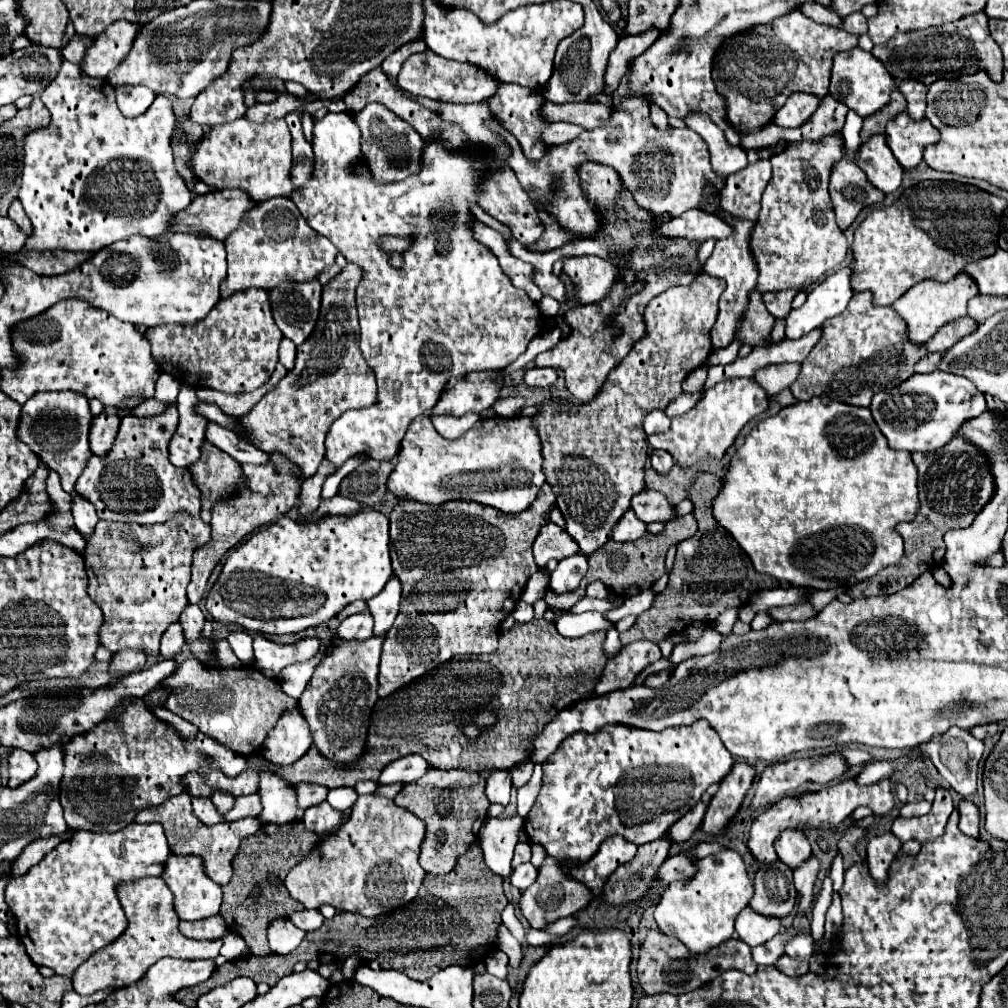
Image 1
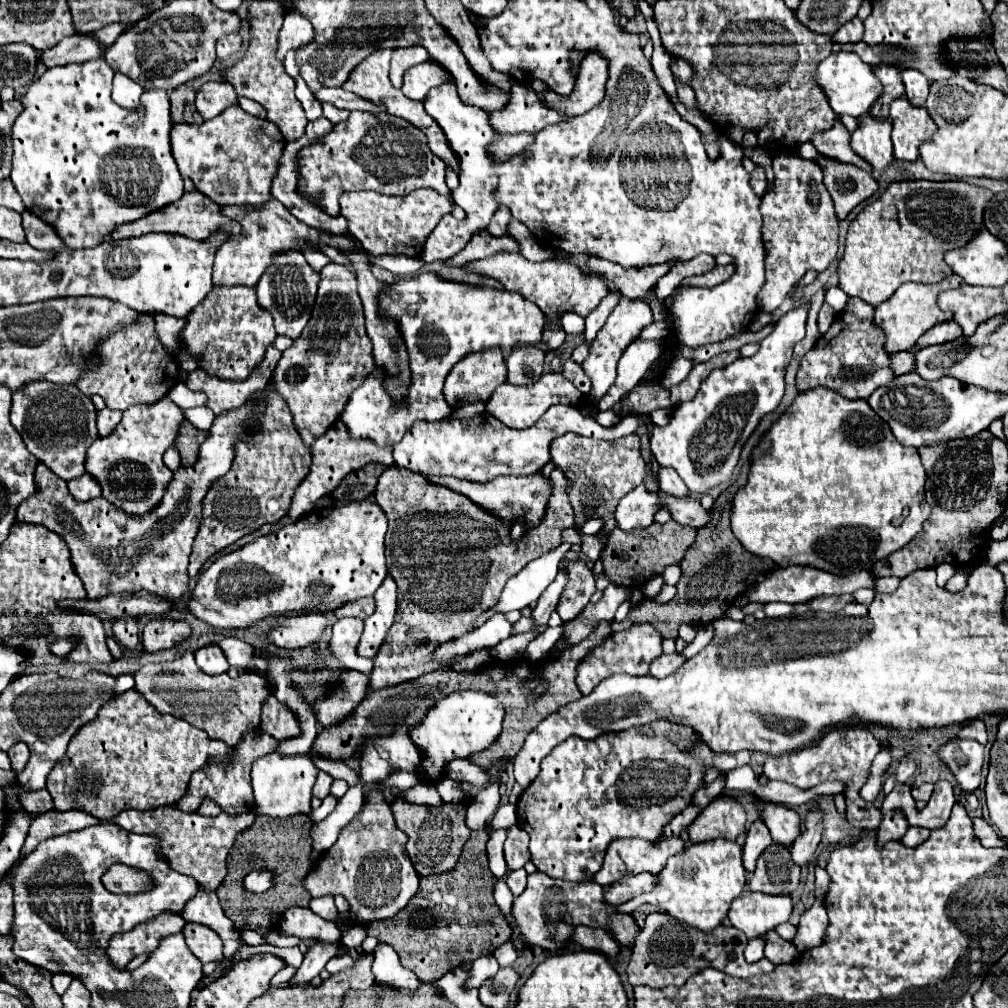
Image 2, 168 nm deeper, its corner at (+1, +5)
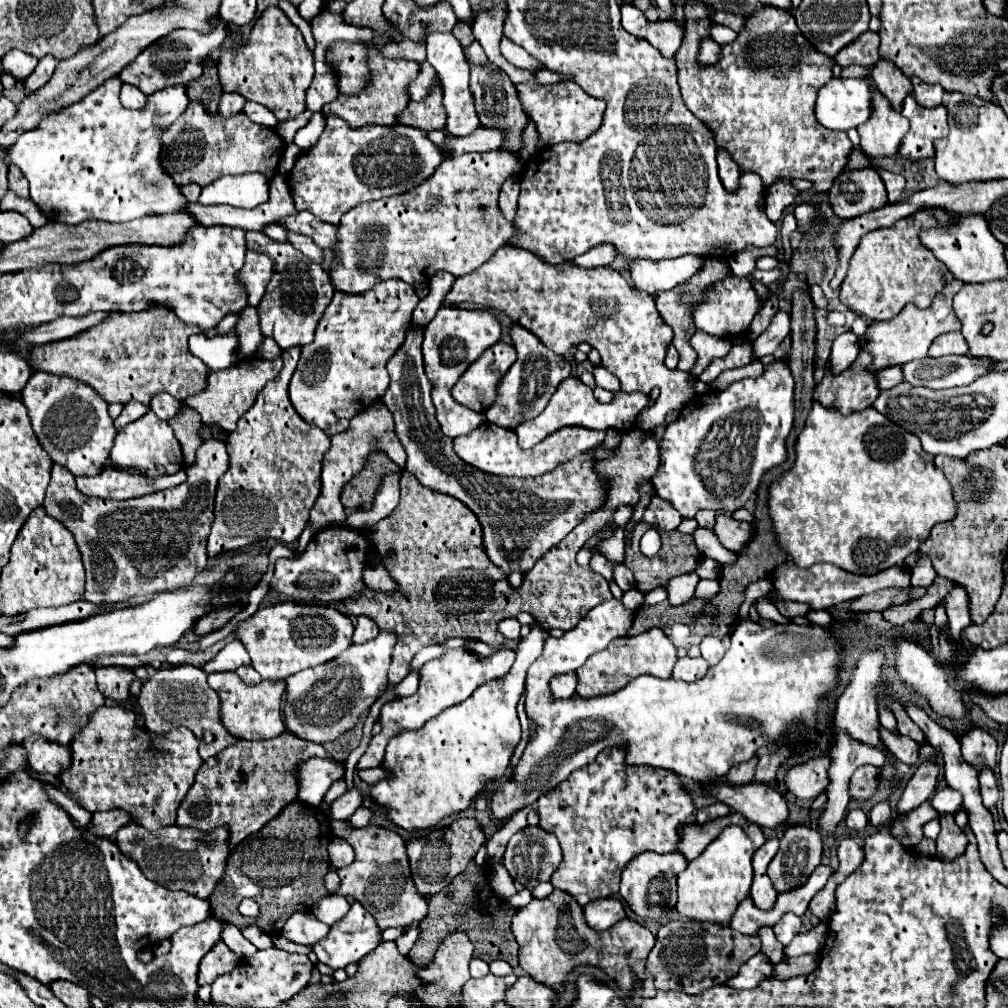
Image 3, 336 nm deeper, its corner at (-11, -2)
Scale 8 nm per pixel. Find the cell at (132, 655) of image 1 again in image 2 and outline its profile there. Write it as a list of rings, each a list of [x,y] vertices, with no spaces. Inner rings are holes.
[[[154,619],[148,623],[148,629],[144,631],[144,651],[156,653],[162,649],[172,649],[180,645],[184,639],[188,639],[192,633],[190,625],[184,621],[174,619]]]

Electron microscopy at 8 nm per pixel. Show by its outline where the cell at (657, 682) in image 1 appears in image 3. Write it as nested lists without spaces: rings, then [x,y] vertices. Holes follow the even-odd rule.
[[[678,658],[674,670],[672,670],[672,678],[676,680],[686,680],[686,682],[694,682],[698,678],[702,678],[708,670],[708,662],[704,658]]]

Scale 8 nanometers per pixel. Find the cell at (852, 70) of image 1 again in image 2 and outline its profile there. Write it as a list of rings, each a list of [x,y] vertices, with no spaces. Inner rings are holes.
[[[846,51],[830,55],[820,63],[820,67],[816,69],[816,85],[824,89],[824,95],[828,97],[828,105],[836,115],[850,115],[850,117],[860,117],[868,113],[872,103],[882,93],[882,85],[874,77],[872,65],[866,65],[856,53],[846,53]]]

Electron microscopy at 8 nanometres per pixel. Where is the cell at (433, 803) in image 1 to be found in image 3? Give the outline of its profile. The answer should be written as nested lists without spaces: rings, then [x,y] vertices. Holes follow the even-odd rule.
[[[466,818],[466,820],[454,820],[446,828],[436,828],[424,836],[410,838],[408,840],[408,858],[410,858],[410,868],[412,868],[412,880],[422,896],[432,896],[446,888],[454,876],[464,872],[468,860],[472,860],[478,852],[478,848],[484,842],[484,832],[482,826],[478,824],[476,818]]]

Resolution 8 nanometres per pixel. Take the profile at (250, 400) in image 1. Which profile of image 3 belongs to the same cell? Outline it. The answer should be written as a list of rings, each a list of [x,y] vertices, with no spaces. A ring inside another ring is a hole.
[[[254,356],[250,360],[242,360],[222,372],[212,372],[208,376],[208,386],[194,396],[188,396],[184,402],[194,408],[204,424],[218,424],[222,426],[222,430],[232,432],[236,428],[238,418],[254,404],[256,396],[260,394],[260,390],[266,386],[266,382],[274,380],[282,370],[282,358],[274,358],[274,360],[264,360],[260,356]]]

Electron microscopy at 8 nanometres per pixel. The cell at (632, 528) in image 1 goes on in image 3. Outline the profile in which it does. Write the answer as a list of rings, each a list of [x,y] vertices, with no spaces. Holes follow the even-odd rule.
[[[654,496],[642,516],[642,522],[646,522],[650,528],[654,528],[658,532],[670,532],[670,530],[678,528],[678,524],[682,522],[682,516],[680,516],[680,512],[676,512],[676,508],[672,508],[672,504],[668,500]]]

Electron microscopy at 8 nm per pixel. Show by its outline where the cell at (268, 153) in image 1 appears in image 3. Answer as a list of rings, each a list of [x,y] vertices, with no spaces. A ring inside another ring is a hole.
[[[190,102],[182,116],[164,134],[164,156],[160,160],[176,184],[182,186],[196,182],[204,188],[222,176],[248,172],[258,172],[272,182],[284,148],[286,144],[274,128],[252,122],[244,112],[226,120],[220,116],[210,118],[200,102]]]

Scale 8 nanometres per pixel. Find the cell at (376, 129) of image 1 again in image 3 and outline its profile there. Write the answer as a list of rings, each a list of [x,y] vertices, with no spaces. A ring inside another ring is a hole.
[[[328,116],[316,146],[304,150],[296,160],[290,174],[290,190],[298,210],[306,210],[318,220],[338,226],[348,208],[360,202],[404,194],[428,180],[442,162],[444,154],[422,128],[402,124],[386,126],[380,138],[372,140],[370,126],[352,130],[344,120]]]

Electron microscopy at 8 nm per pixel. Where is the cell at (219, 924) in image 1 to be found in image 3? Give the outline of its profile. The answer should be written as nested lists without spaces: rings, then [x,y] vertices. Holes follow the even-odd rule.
[[[218,940],[214,948],[204,956],[204,960],[200,960],[200,972],[198,972],[200,986],[212,984],[218,976],[232,972],[236,964],[238,964],[238,956],[222,940]]]

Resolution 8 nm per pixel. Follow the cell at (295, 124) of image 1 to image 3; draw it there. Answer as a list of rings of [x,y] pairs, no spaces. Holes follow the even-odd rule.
[[[268,6],[254,22],[248,42],[222,52],[218,74],[224,92],[240,92],[246,100],[268,106],[280,122],[286,122],[306,110],[306,90],[314,76],[314,58],[304,44],[302,32],[284,10]]]

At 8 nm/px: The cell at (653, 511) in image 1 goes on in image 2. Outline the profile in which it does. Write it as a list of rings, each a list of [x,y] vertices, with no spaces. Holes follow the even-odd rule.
[[[660,491],[660,499],[664,501],[664,507],[672,513],[672,519],[678,521],[680,525],[700,529],[700,527],[708,525],[708,521],[712,521],[710,511],[704,509],[698,499],[690,499],[690,497],[676,499],[676,497],[670,497],[668,493],[662,493],[662,491]]]

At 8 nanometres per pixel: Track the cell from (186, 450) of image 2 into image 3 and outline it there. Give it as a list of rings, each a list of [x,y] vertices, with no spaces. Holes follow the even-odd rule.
[[[184,408],[184,412],[180,412],[176,418],[172,418],[168,422],[182,446],[182,454],[184,454],[184,464],[190,466],[196,460],[196,450],[200,448],[200,444],[204,444],[204,438],[200,434],[202,430],[202,420],[200,416],[196,416],[196,412],[192,412],[192,408]]]

